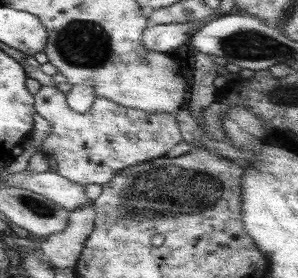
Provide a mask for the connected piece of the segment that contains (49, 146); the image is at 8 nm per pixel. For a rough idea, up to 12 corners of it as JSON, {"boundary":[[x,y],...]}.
{"boundary":[[42,86],[48,172],[104,185],[184,144],[175,114]]}

